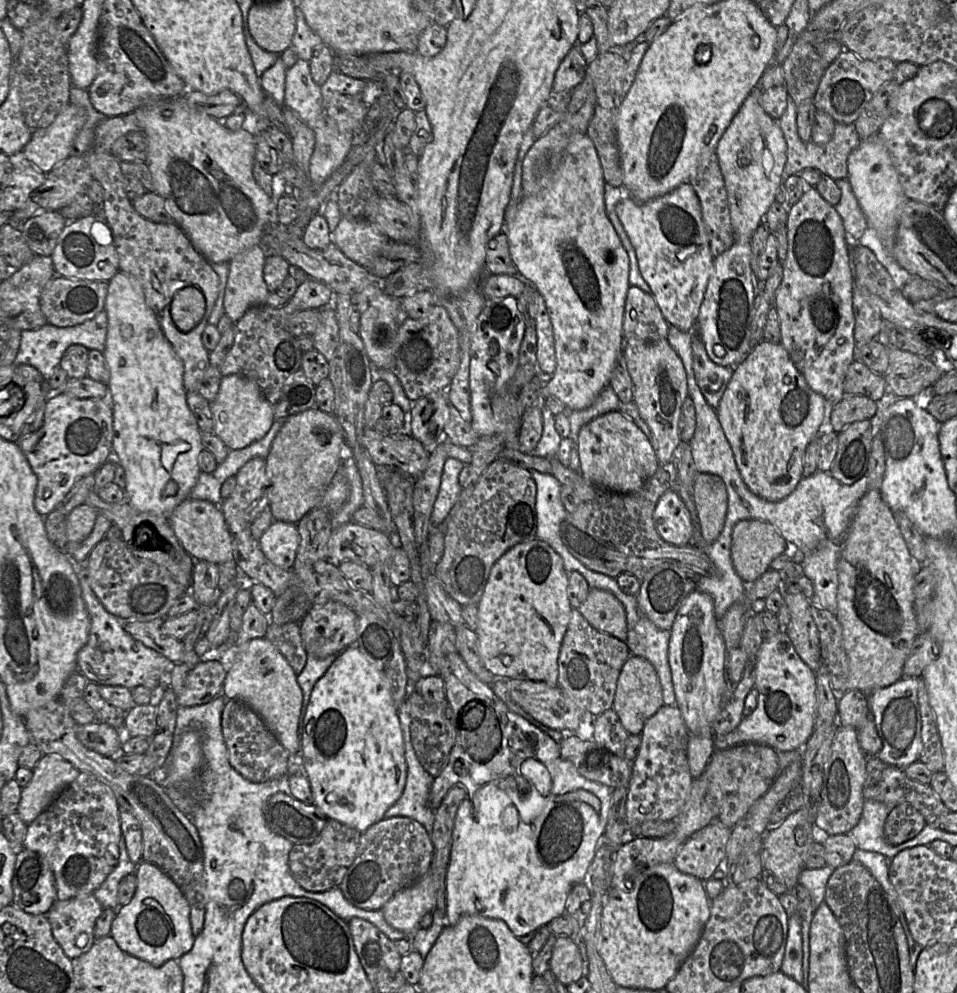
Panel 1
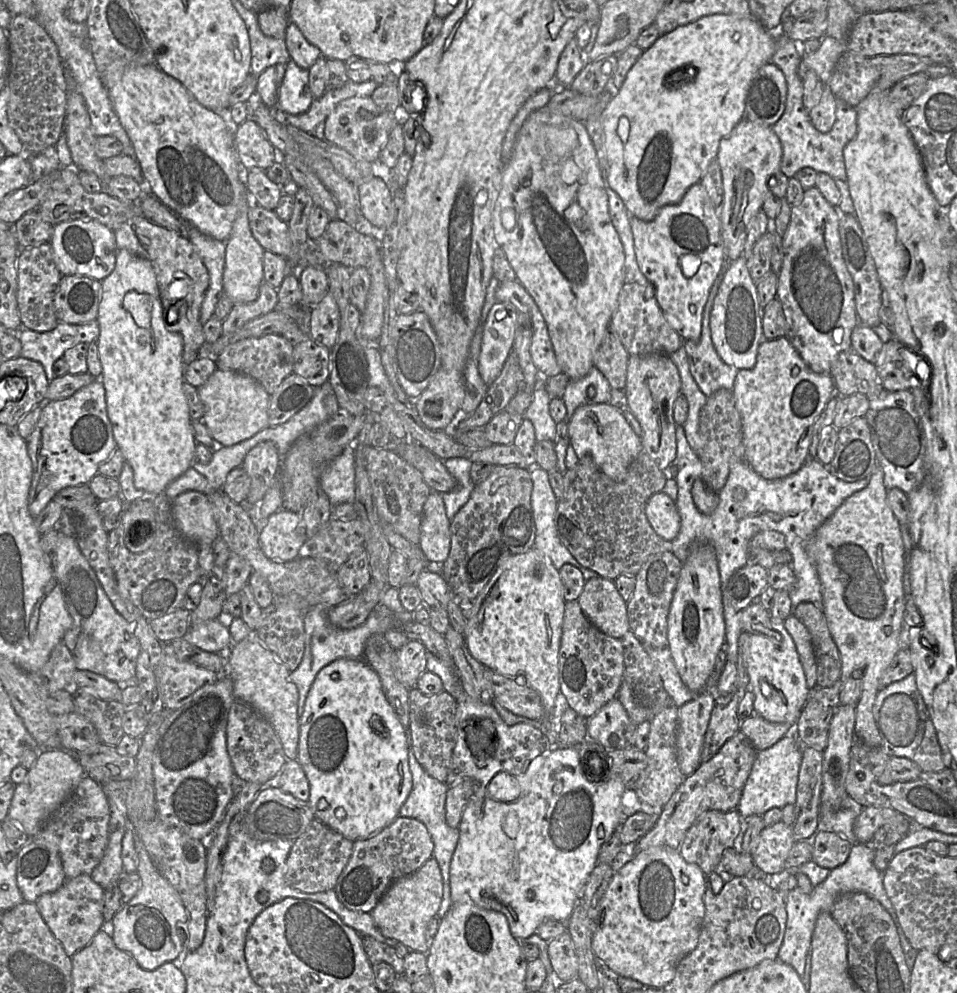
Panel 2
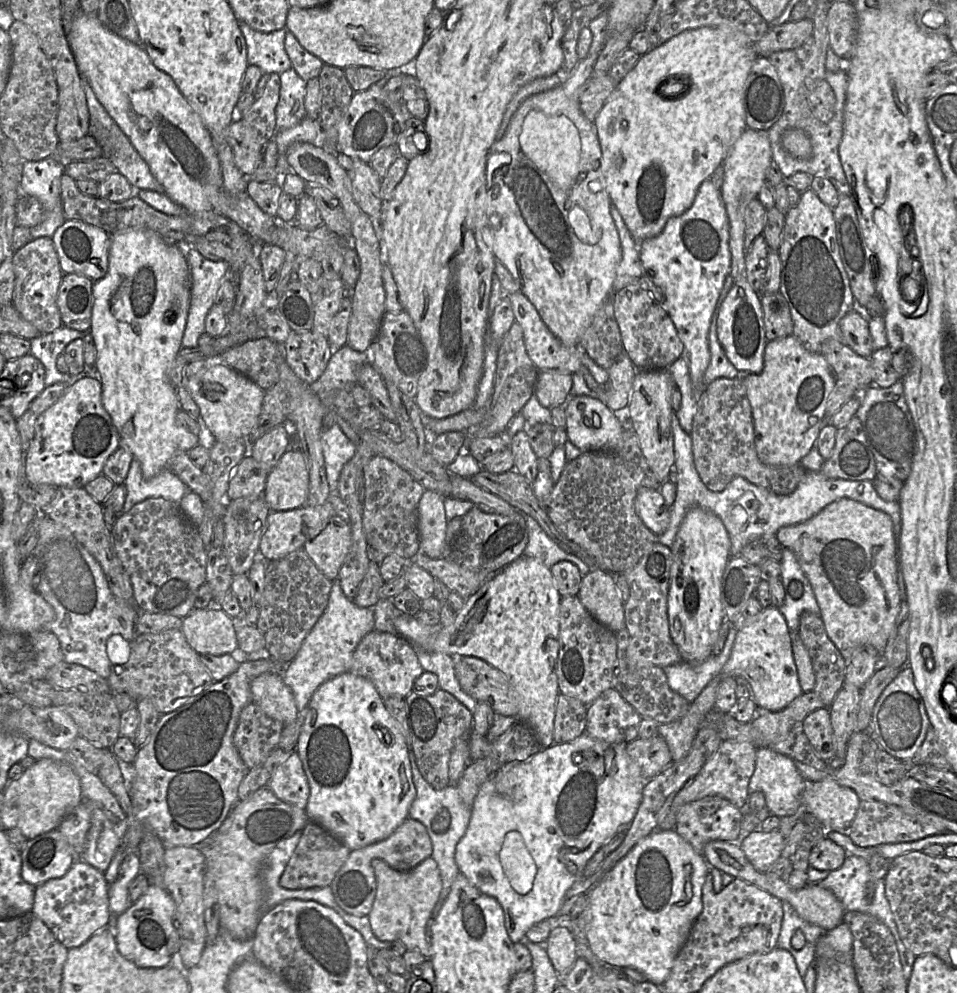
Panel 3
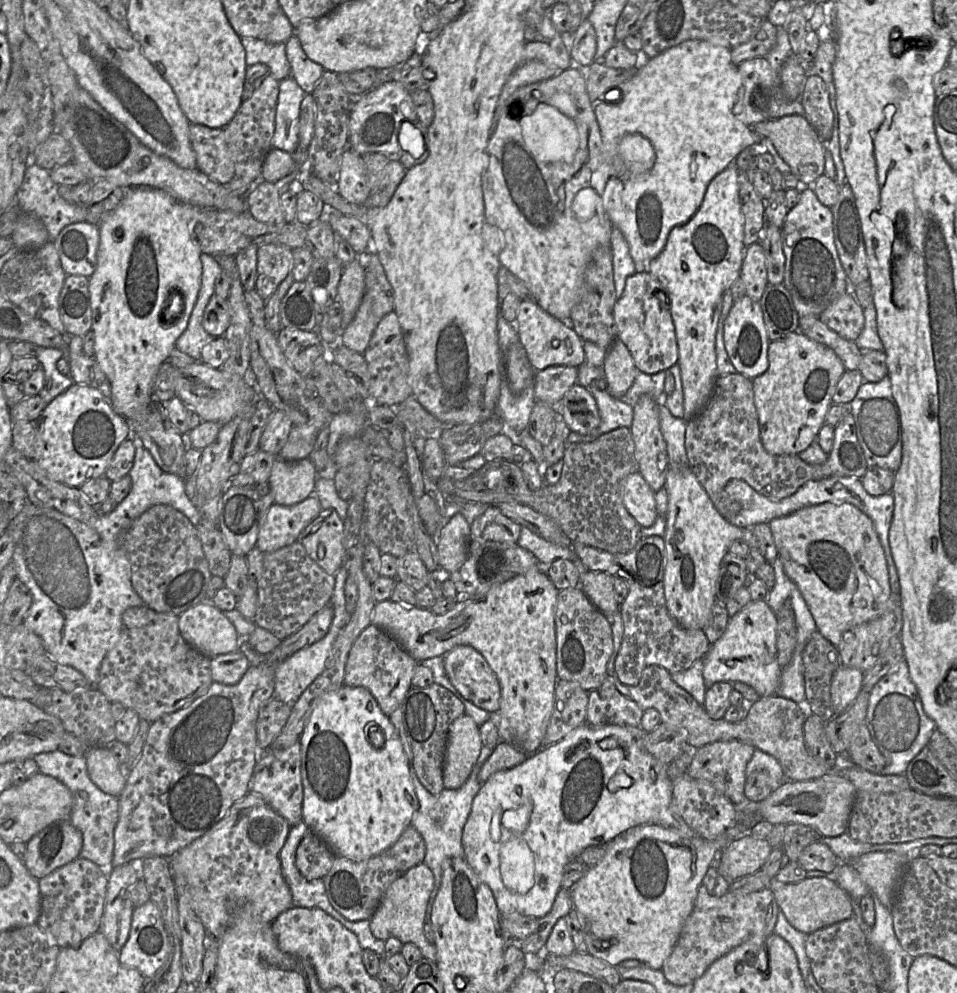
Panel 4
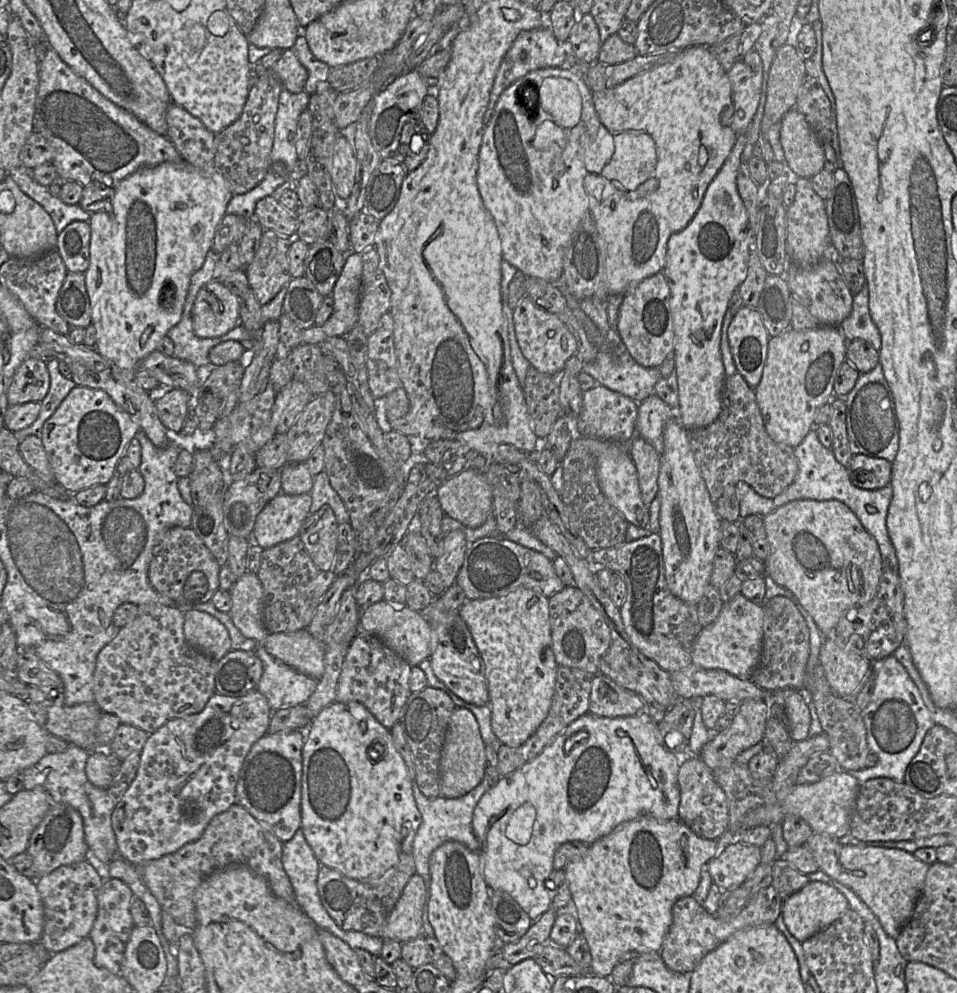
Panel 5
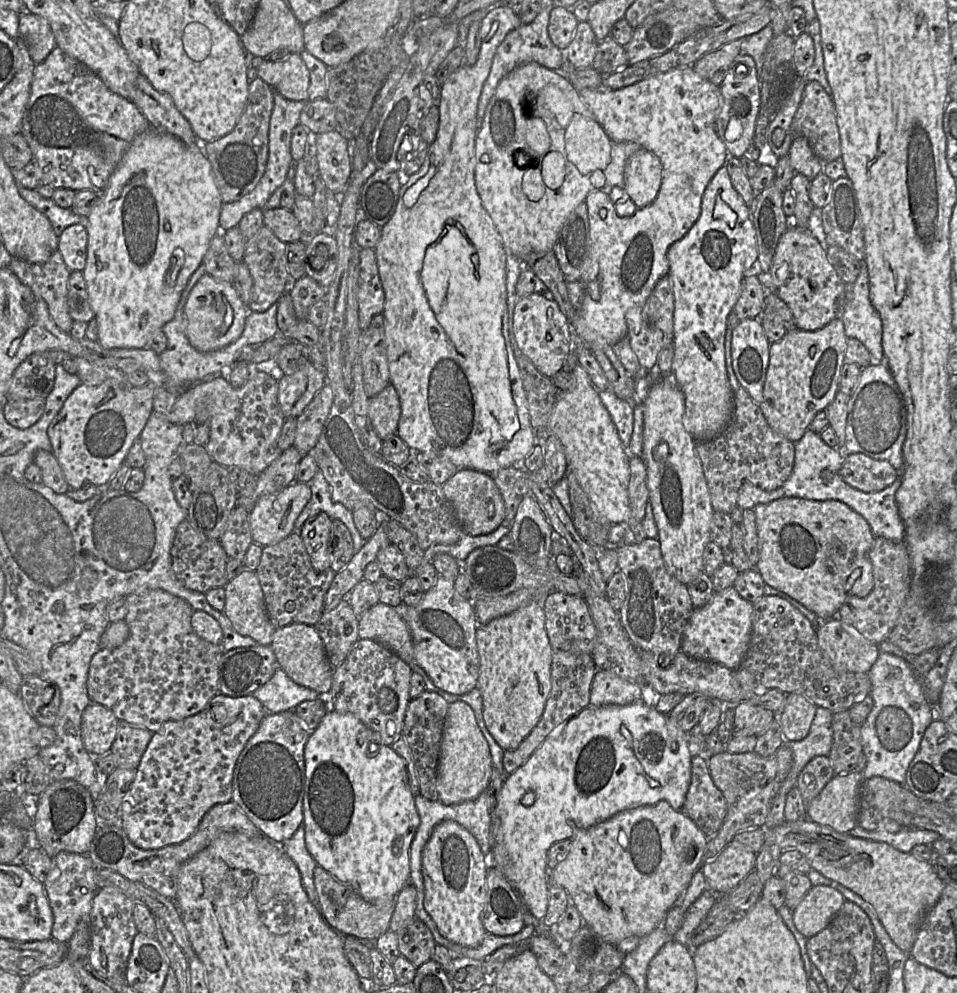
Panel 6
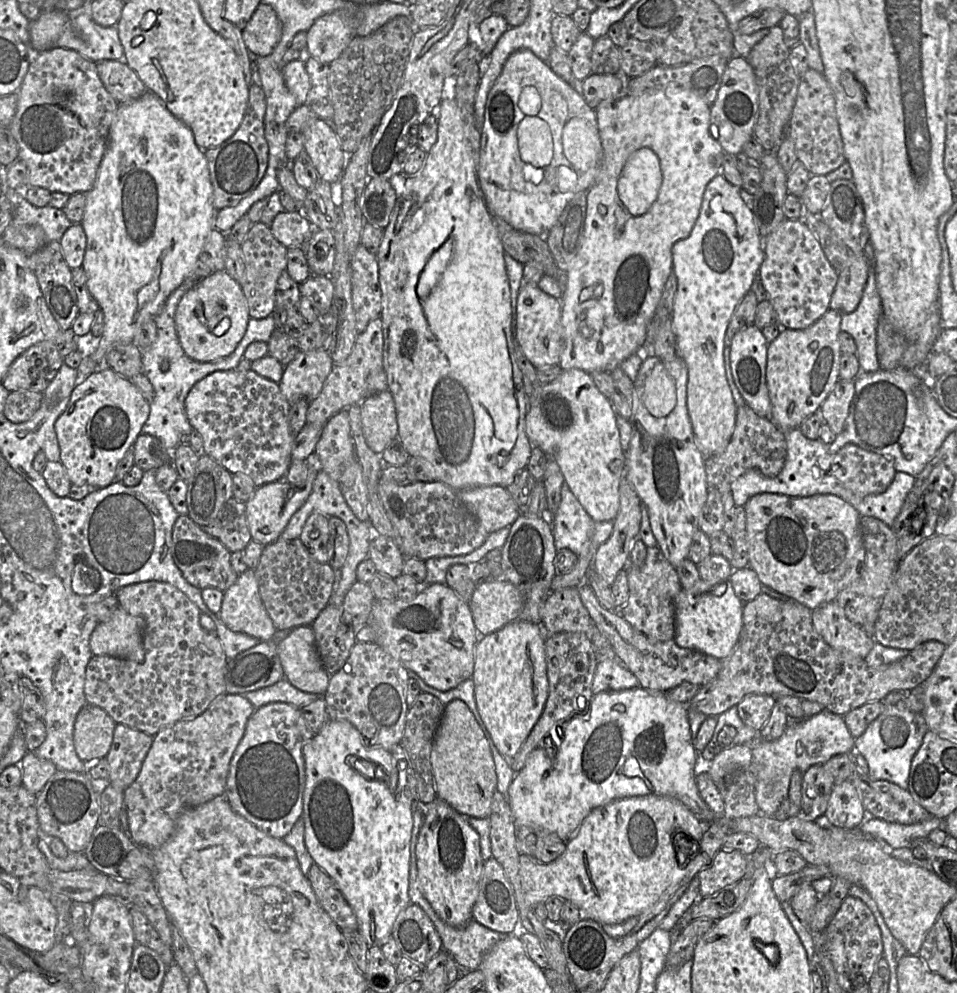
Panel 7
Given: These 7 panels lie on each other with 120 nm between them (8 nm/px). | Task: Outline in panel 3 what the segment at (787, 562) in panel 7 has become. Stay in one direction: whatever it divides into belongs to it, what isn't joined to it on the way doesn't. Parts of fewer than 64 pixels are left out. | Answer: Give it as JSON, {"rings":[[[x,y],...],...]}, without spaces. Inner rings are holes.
{"rings":[[[840,498],[807,521],[781,527],[776,537],[784,548],[788,548],[796,556],[812,586],[827,635],[845,661],[850,661],[864,649],[873,649],[881,654],[887,645],[901,605],[897,582],[898,544],[891,517],[861,502]]]}

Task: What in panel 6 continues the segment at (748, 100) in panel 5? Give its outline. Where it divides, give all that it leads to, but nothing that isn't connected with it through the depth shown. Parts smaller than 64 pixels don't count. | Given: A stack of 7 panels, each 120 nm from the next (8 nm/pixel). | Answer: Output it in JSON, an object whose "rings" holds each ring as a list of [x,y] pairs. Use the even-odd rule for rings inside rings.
{"rings":[[[739,54],[732,62],[721,85],[722,106],[715,121],[715,130],[724,142],[729,156],[742,157],[754,139],[756,120],[760,111],[760,83],[754,59]]]}

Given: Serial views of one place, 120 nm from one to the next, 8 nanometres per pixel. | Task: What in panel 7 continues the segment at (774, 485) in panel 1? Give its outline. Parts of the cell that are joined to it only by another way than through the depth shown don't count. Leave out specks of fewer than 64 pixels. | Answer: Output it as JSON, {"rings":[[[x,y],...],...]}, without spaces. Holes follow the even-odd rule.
{"rings":[[[828,310],[814,324],[805,329],[782,328],[779,335],[768,343],[766,383],[771,403],[771,420],[783,431],[799,428],[810,415],[819,411],[839,379],[841,349],[839,333],[842,315]]]}

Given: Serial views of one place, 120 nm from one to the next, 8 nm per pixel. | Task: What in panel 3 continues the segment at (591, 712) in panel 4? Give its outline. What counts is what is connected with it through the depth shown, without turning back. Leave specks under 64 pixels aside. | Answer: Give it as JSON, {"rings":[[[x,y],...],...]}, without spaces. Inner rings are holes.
{"rings":[[[614,688],[604,691],[587,708],[586,733],[607,743],[629,743],[638,738],[642,717]]]}

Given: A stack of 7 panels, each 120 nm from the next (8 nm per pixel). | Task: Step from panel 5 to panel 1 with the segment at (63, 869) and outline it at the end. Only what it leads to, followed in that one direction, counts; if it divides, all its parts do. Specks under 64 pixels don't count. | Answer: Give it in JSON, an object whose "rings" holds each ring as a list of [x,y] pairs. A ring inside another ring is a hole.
{"rings":[[[89,894],[56,901],[46,914],[54,939],[70,960],[78,959],[94,944],[94,926],[103,909],[94,894]]]}

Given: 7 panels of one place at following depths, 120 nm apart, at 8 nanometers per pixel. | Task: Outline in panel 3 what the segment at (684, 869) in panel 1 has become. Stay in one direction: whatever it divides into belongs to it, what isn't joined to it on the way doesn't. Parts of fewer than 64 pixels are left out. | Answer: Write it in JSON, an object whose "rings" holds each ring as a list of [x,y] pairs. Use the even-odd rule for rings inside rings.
{"rings":[[[708,796],[700,800],[689,802],[682,806],[676,817],[675,830],[692,845],[697,853],[702,853],[704,846],[710,841],[737,841],[740,836],[740,825],[743,810],[725,798]]]}

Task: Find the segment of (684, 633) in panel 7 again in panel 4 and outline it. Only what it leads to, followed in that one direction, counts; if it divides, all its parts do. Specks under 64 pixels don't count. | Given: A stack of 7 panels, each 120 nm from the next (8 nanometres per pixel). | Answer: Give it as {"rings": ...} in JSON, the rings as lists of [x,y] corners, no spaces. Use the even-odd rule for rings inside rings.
{"rings":[[[751,601],[738,613],[729,618],[724,634],[715,643],[710,645],[706,655],[703,657],[703,676],[706,688],[721,681],[734,683],[737,681],[750,685],[761,697],[775,695],[783,668],[777,658],[777,617],[766,601]]]}

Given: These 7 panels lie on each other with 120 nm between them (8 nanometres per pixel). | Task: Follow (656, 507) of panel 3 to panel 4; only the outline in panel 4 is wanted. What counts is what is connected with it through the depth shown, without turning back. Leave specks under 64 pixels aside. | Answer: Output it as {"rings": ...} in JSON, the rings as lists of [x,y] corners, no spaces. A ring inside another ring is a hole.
{"rings":[[[639,472],[622,480],[623,504],[630,515],[643,528],[652,526],[658,518],[655,492]]]}

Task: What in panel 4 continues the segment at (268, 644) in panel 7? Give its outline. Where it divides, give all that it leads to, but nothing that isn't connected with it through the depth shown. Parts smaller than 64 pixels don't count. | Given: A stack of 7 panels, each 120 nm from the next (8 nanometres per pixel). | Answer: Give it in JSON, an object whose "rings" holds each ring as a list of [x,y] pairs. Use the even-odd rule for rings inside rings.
{"rings":[[[239,649],[210,659],[213,681],[225,685],[237,684],[249,667],[247,657]]]}

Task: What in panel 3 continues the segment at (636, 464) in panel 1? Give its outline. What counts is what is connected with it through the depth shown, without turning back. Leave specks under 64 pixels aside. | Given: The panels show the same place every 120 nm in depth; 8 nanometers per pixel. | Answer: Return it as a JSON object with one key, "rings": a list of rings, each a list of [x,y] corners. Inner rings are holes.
{"rings":[[[570,396],[564,409],[568,439],[582,452],[613,452],[620,446],[623,424],[600,399]]]}

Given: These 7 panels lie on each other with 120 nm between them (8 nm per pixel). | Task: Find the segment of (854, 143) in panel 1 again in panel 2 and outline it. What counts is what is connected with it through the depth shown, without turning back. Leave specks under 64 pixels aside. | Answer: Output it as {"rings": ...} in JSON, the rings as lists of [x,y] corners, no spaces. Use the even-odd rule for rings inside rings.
{"rings":[[[774,32],[776,50],[771,62],[777,65],[784,74],[787,83],[786,107],[781,118],[772,126],[782,145],[782,160],[780,170],[788,178],[804,168],[810,167],[818,173],[826,173],[833,179],[846,181],[846,168],[843,150],[857,134],[856,108],[842,100],[836,99],[836,120],[828,133],[821,133],[813,126],[809,112],[803,105],[802,79],[798,75],[798,66],[804,51],[799,48],[798,42],[794,42],[787,36]]]}

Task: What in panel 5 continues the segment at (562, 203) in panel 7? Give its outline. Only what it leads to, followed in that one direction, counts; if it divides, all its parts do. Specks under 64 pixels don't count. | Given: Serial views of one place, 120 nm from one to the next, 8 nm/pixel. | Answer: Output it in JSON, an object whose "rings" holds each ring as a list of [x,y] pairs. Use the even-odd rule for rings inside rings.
{"rings":[[[564,68],[533,70],[511,84],[500,95],[493,114],[483,132],[478,155],[477,186],[485,208],[493,218],[497,227],[501,241],[503,260],[509,262],[520,274],[526,277],[543,279],[555,284],[560,281],[563,273],[563,257],[571,236],[586,213],[590,213],[590,197],[584,188],[584,179],[588,176],[589,172],[586,170],[580,156],[581,135],[583,132],[587,132],[588,135],[597,136],[600,125],[601,122],[594,107],[592,92],[585,79]],[[555,159],[562,159],[565,164],[564,173],[557,179],[554,179],[551,173],[551,163]]]}

